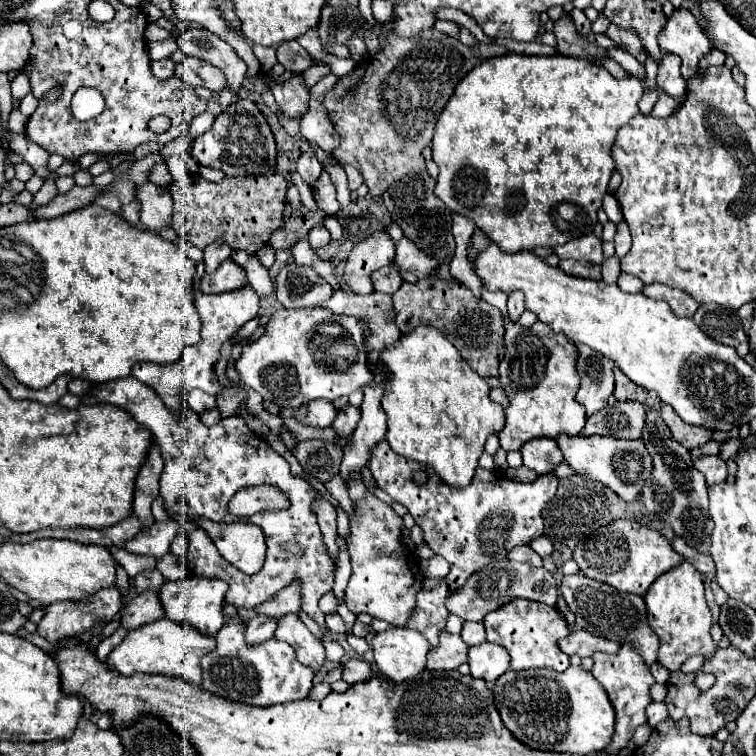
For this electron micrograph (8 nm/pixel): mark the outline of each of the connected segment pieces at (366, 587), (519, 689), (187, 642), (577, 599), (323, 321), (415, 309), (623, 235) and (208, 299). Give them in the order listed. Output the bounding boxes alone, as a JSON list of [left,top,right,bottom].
[[345,495,423,627],[493,665,615,755],[107,617,215,685],[559,573,659,667],[235,307,373,409],[393,277,505,377],[615,221,631,259],[131,285,259,417]]

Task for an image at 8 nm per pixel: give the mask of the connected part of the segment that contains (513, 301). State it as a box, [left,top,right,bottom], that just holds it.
[507,293,525,321]

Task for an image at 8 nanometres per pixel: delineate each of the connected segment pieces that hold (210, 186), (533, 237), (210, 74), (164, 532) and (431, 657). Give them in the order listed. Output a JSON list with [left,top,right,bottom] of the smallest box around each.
[[169,175,287,253],[433,53,643,253],[183,56,227,93],[125,519,181,559],[427,631,467,671]]

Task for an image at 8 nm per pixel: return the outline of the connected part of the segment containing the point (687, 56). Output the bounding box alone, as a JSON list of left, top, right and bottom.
[657,7,711,79]

